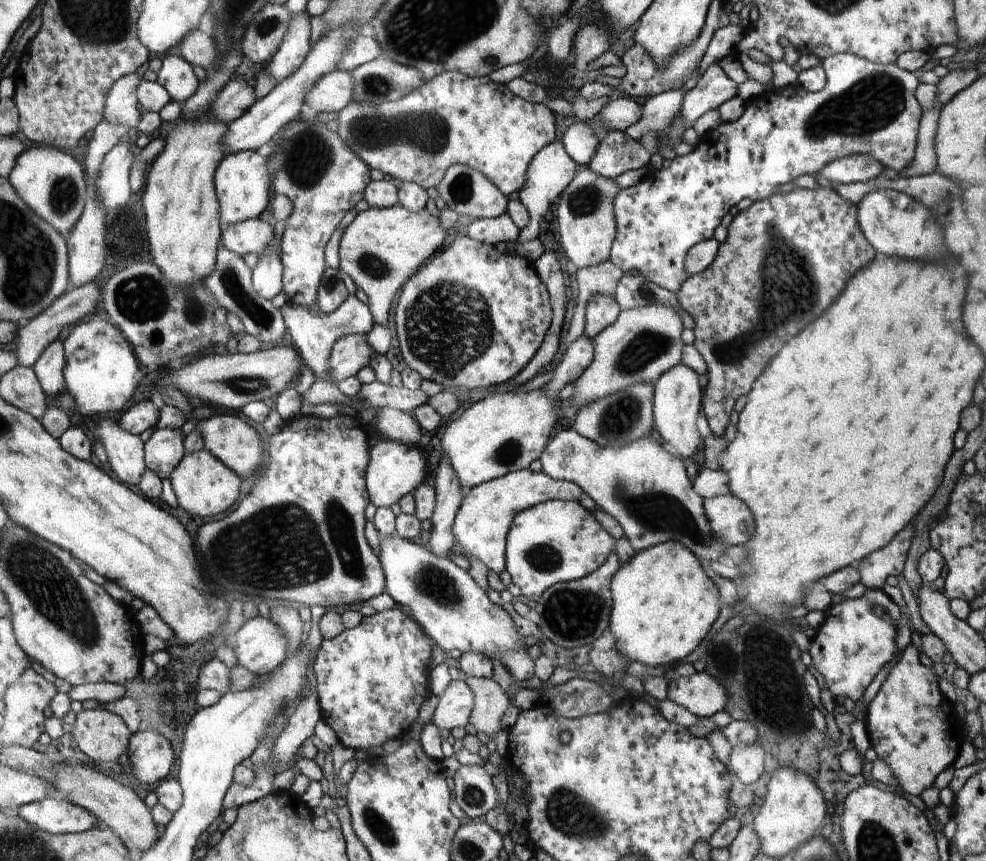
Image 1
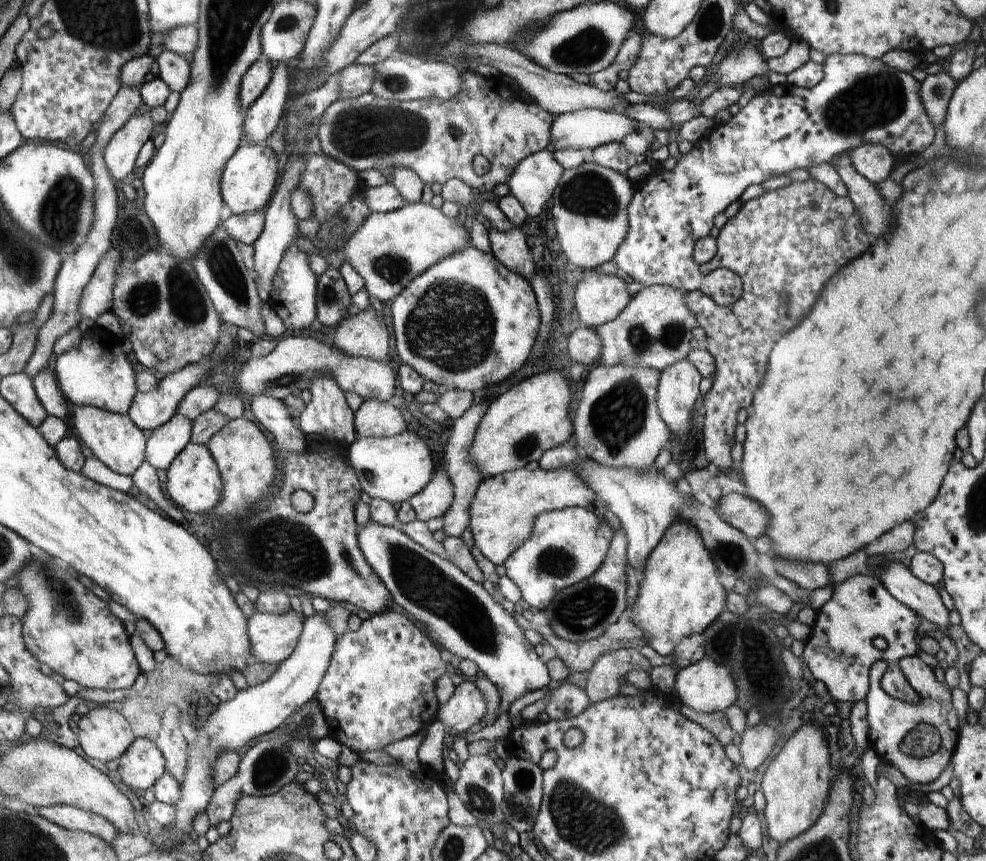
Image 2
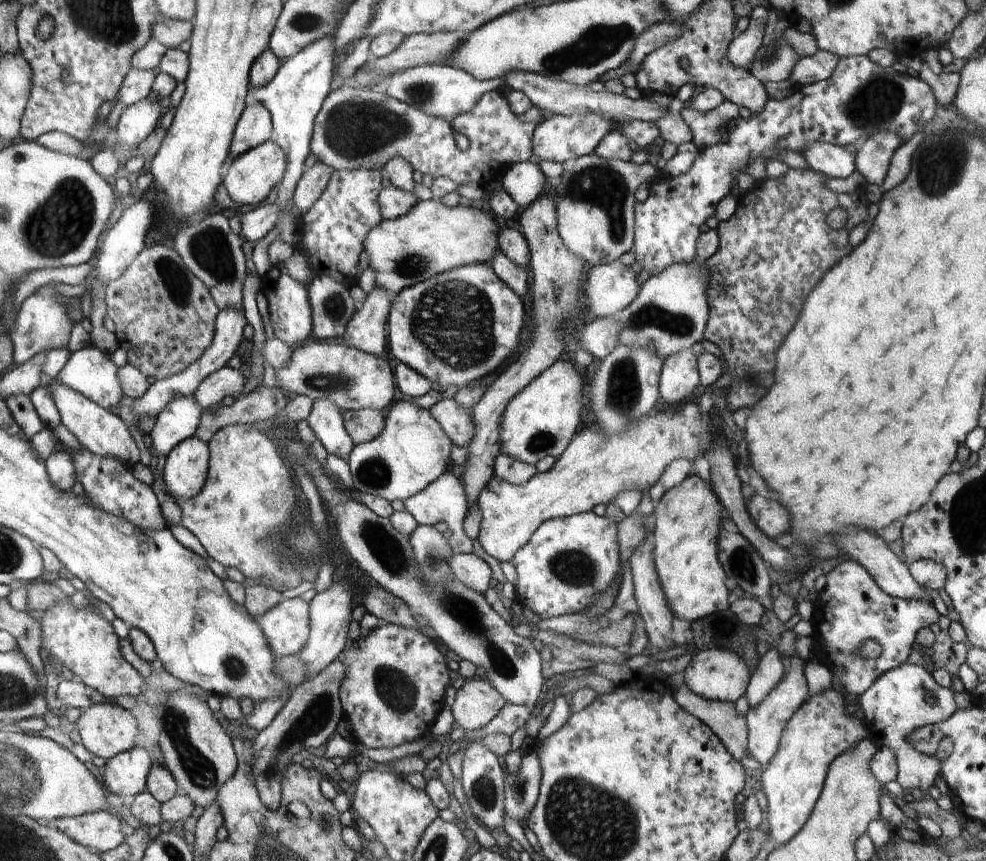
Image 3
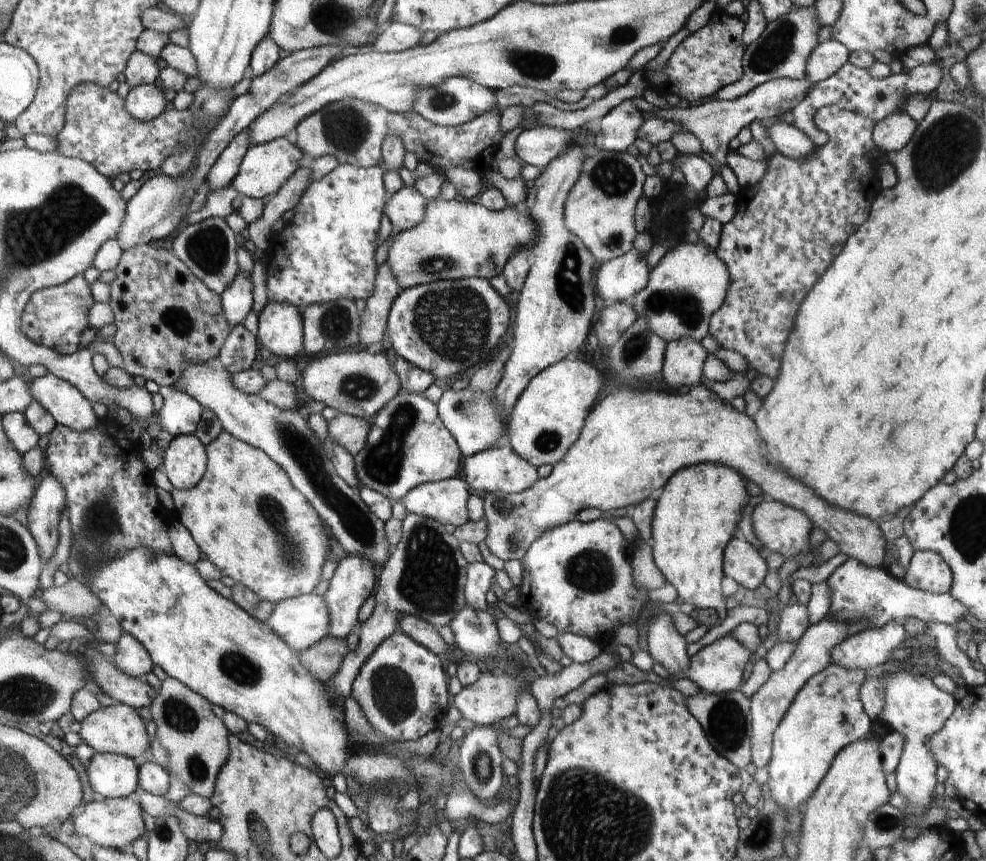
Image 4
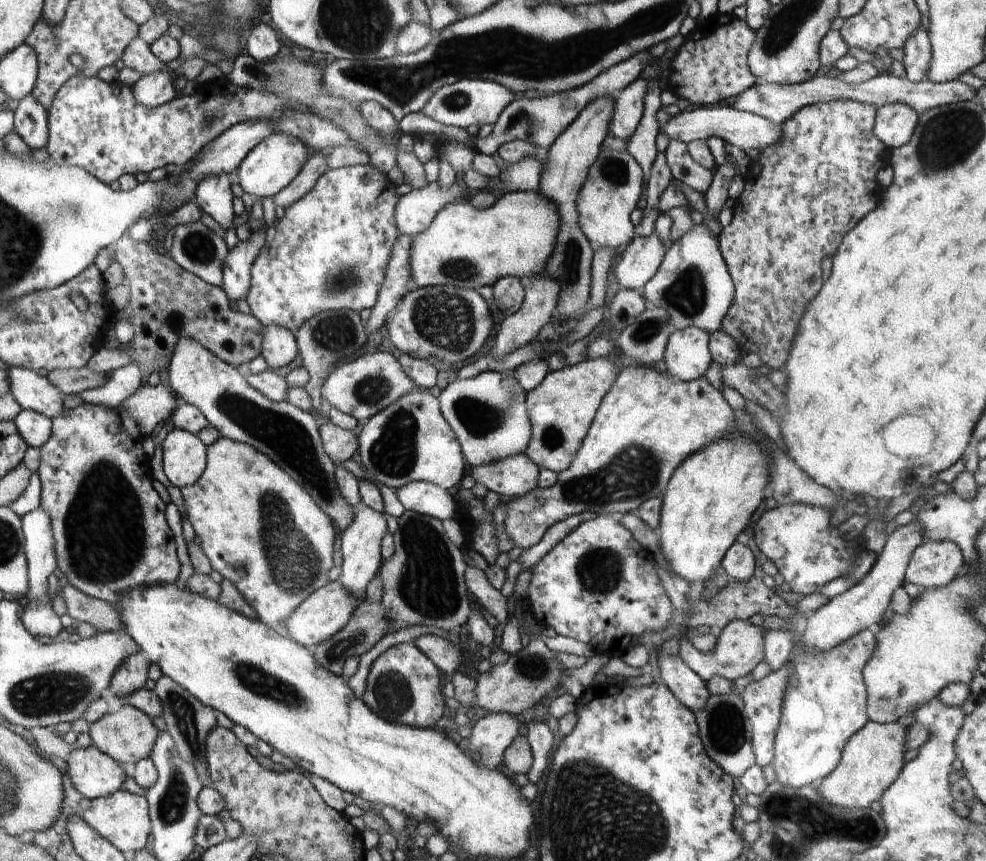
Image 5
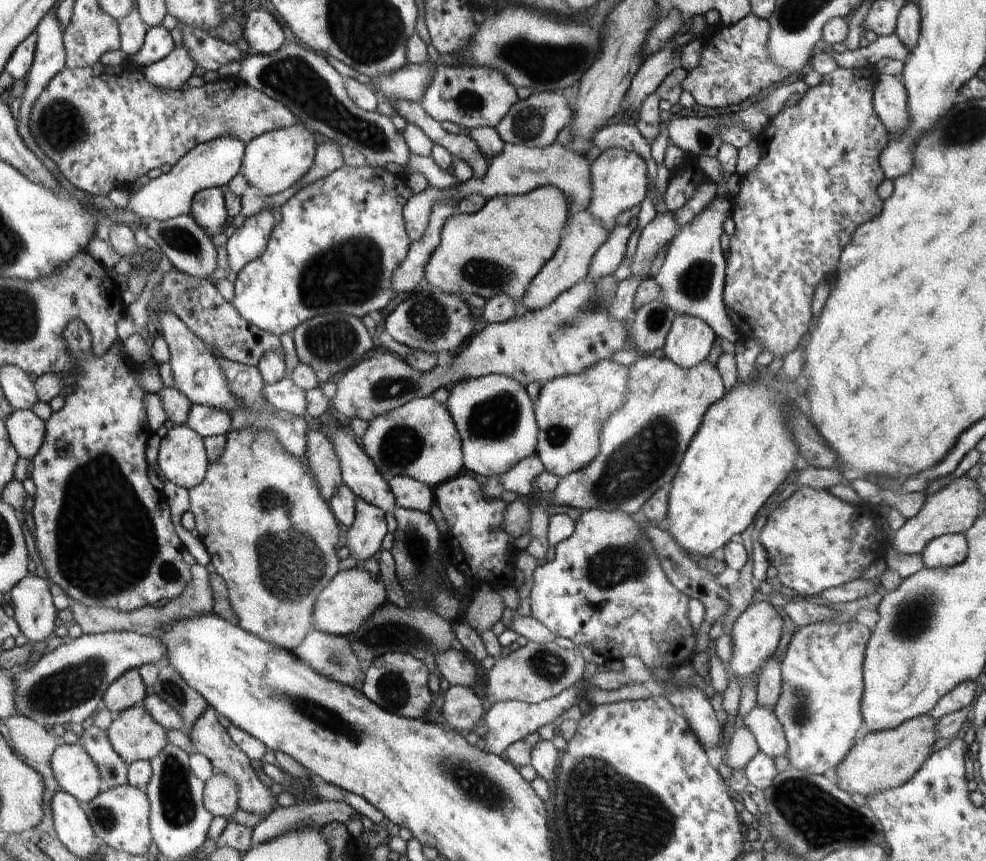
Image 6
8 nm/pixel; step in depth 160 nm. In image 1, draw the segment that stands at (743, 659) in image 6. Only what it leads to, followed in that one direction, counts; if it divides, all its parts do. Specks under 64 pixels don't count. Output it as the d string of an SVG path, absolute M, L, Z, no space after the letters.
M696 671L690 676L669 681L667 698L684 706L697 717L710 717L724 710L728 694L716 678L706 672Z

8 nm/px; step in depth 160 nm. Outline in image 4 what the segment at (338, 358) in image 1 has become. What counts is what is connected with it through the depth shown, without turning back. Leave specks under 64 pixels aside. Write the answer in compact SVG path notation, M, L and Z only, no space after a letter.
M383 262L377 268L376 288L373 290L372 296L366 299L366 308L361 316L360 338L362 338L362 342L366 346L378 344L382 340L382 336L386 340L387 316L392 303L400 292L402 292L402 288L391 271L390 265L387 262Z

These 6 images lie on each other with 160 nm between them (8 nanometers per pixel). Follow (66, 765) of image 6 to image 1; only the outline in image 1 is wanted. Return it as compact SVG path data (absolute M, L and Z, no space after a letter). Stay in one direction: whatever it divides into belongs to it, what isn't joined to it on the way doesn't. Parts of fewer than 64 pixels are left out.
M158 731L135 732L127 753L130 758L127 770L140 784L164 781L172 772L174 751L170 741Z

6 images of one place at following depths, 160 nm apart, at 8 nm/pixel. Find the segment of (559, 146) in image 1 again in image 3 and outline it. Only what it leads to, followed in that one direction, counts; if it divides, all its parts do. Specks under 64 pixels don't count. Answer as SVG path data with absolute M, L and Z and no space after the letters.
M534 159L510 165L500 181L501 188L510 195L520 210L525 209L547 190L545 176Z

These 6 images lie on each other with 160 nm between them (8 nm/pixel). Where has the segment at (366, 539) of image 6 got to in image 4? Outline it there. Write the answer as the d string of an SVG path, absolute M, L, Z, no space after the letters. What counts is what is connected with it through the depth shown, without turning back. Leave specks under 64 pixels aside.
M347 554L338 563L334 575L330 579L328 590L323 594L326 604L329 606L330 615L330 637L344 640L353 632L352 626L358 622L358 610L366 602L366 598L374 590L376 582L376 563L369 558L359 554Z

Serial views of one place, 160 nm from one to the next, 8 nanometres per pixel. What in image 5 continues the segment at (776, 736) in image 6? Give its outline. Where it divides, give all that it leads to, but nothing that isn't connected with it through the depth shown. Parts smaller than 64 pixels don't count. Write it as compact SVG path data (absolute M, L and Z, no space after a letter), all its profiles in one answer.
M789 662L776 672L768 673L759 681L752 680L741 694L745 714L753 729L753 751L755 762L764 768L775 757L774 741L781 719L781 706L789 675Z

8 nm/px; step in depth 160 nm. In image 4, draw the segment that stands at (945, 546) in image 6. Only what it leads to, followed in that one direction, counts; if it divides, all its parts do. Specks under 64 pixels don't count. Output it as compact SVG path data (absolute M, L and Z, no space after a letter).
M915 550L901 579L912 588L944 594L953 585L953 572L940 554L931 550Z

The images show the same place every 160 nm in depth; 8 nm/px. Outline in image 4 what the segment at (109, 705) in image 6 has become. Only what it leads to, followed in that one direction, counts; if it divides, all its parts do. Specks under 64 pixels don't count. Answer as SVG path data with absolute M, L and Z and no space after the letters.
M124 633L115 644L116 652L112 656L112 662L120 670L134 678L143 678L149 672L152 672L154 663L139 640L134 636Z

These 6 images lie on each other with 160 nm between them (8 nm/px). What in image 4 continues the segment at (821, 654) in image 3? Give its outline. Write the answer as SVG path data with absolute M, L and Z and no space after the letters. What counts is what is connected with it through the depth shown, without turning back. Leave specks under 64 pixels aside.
M849 558L836 568L826 581L831 594L831 617L838 617L840 621L870 621L870 627L884 626L890 620L900 621L902 624L906 618L919 618L921 621L931 620L932 622L943 622L956 627L956 622L968 616L967 608L953 594L936 594L921 591L908 586L902 579L896 579L885 567L867 567L856 560Z

